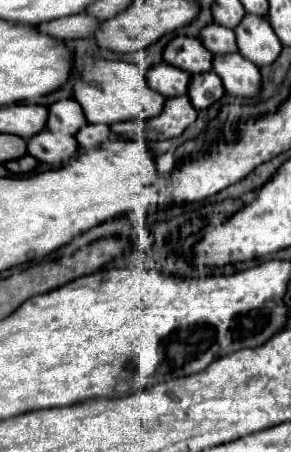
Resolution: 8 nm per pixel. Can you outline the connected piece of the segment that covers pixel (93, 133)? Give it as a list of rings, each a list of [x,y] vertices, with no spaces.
[[[86,125],[86,129],[80,129],[76,133],[76,139],[84,149],[90,149],[108,141],[110,135],[112,135],[112,129],[108,125]]]

